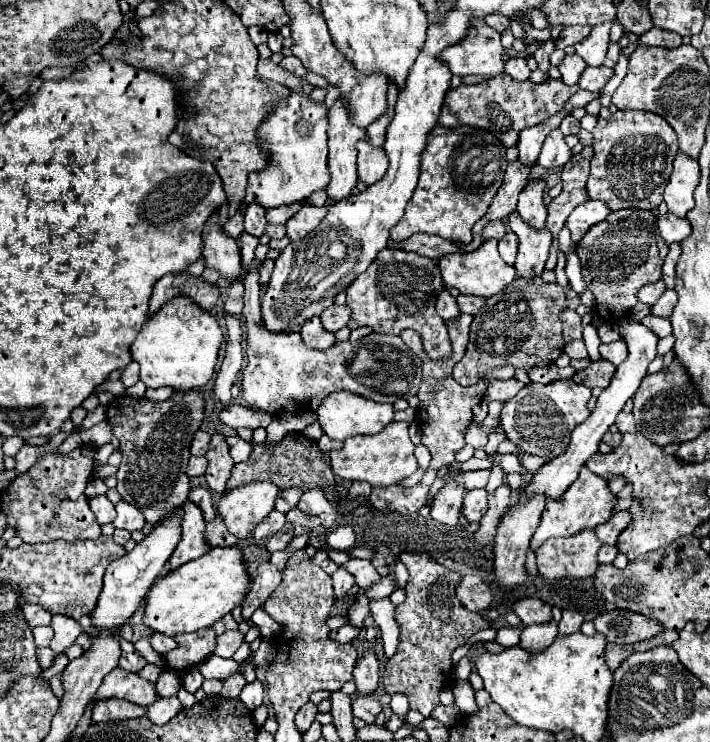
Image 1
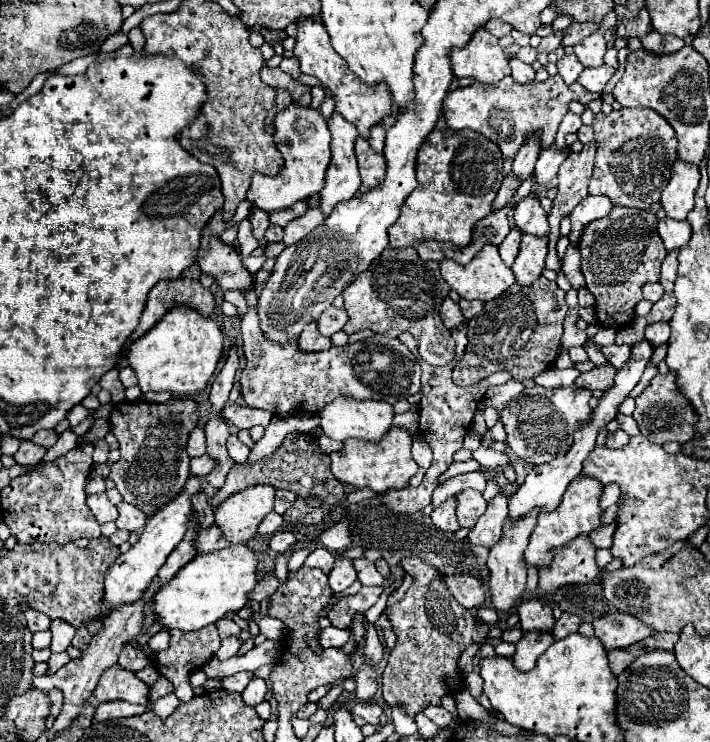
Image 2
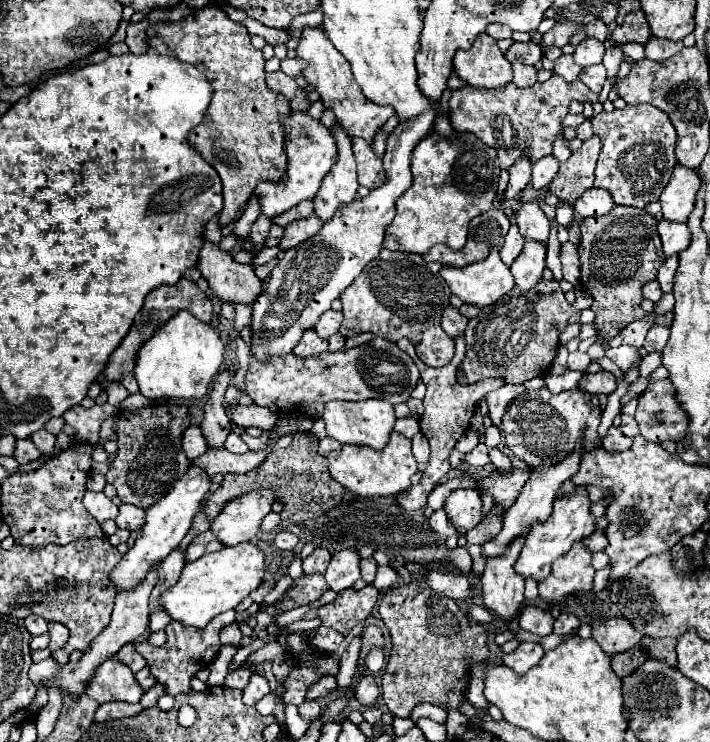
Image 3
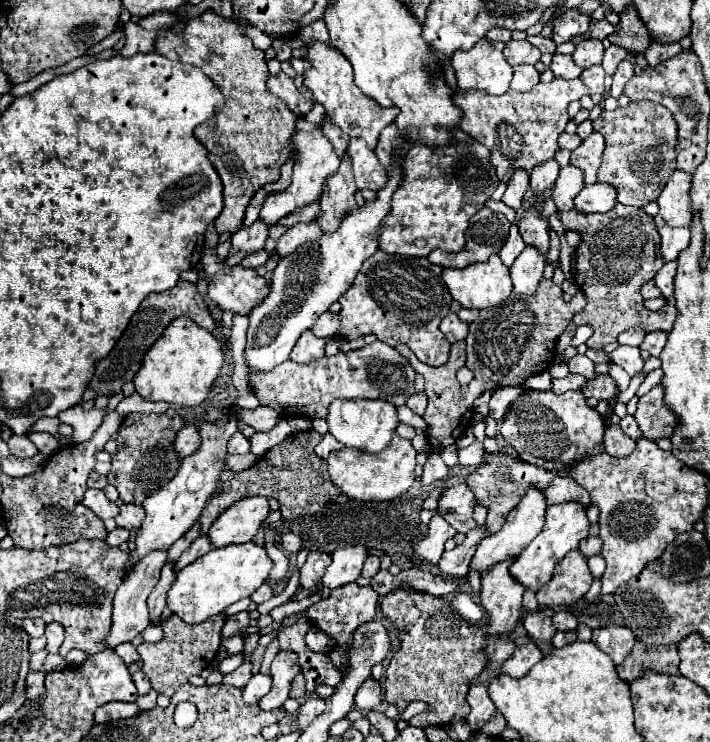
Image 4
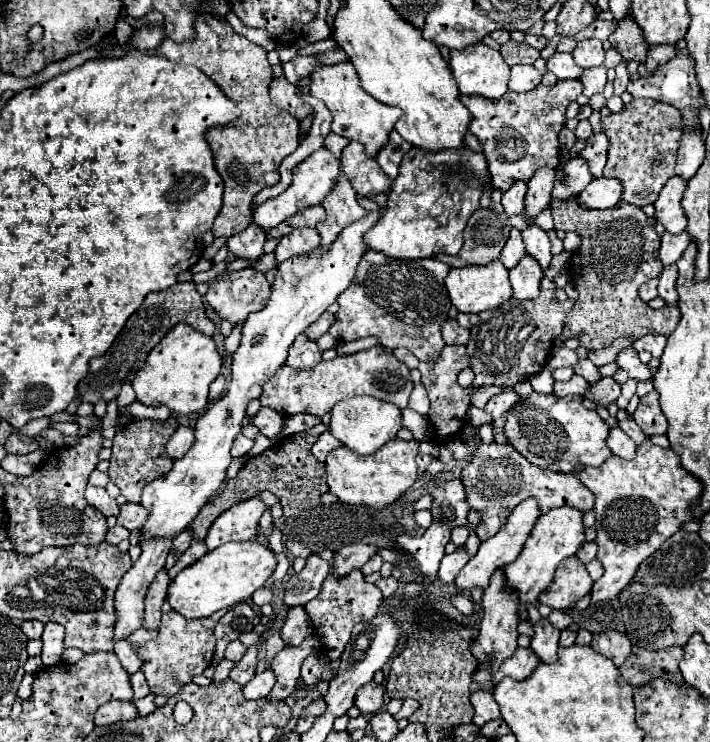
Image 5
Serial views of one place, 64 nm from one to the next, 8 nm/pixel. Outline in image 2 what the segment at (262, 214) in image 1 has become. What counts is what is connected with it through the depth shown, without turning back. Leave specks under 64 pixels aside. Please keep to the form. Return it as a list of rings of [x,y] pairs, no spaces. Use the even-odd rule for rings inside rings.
[[[252,206],[250,208],[250,222],[252,222],[252,234],[256,236],[256,240],[262,240],[264,238],[264,232],[266,232],[266,228],[270,224],[268,214],[264,210]]]

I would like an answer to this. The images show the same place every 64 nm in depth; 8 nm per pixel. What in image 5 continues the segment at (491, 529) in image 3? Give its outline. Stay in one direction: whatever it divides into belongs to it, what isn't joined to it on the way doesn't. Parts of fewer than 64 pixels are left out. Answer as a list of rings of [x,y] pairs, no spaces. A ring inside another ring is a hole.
[[[460,546],[456,552],[452,554],[446,554],[440,562],[440,570],[438,570],[438,576],[442,582],[454,582],[458,572],[468,564],[470,560],[470,554],[466,552],[464,546]]]

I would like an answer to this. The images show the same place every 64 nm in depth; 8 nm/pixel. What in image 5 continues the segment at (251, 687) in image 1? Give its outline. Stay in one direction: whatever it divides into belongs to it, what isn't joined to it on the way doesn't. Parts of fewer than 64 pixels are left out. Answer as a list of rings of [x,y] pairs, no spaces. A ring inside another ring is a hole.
[[[264,670],[260,674],[256,674],[246,686],[244,686],[244,698],[246,700],[260,700],[266,698],[274,686],[276,678],[272,670]]]

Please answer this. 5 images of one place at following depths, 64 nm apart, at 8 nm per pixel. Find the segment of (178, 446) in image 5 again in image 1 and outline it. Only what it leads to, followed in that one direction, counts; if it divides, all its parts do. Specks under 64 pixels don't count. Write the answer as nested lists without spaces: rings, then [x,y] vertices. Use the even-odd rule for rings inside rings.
[[[198,430],[194,440],[192,440],[192,448],[190,448],[190,454],[194,456],[204,456],[208,452],[208,446],[210,446],[210,434],[204,432],[204,430]]]

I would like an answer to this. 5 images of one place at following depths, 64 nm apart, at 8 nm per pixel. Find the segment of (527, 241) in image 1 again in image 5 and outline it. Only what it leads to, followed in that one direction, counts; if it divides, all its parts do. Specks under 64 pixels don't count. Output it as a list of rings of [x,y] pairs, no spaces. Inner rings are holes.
[[[526,254],[512,270],[510,270],[510,282],[514,288],[516,300],[532,300],[540,292],[540,280],[542,280],[542,266],[536,264],[536,260]]]

